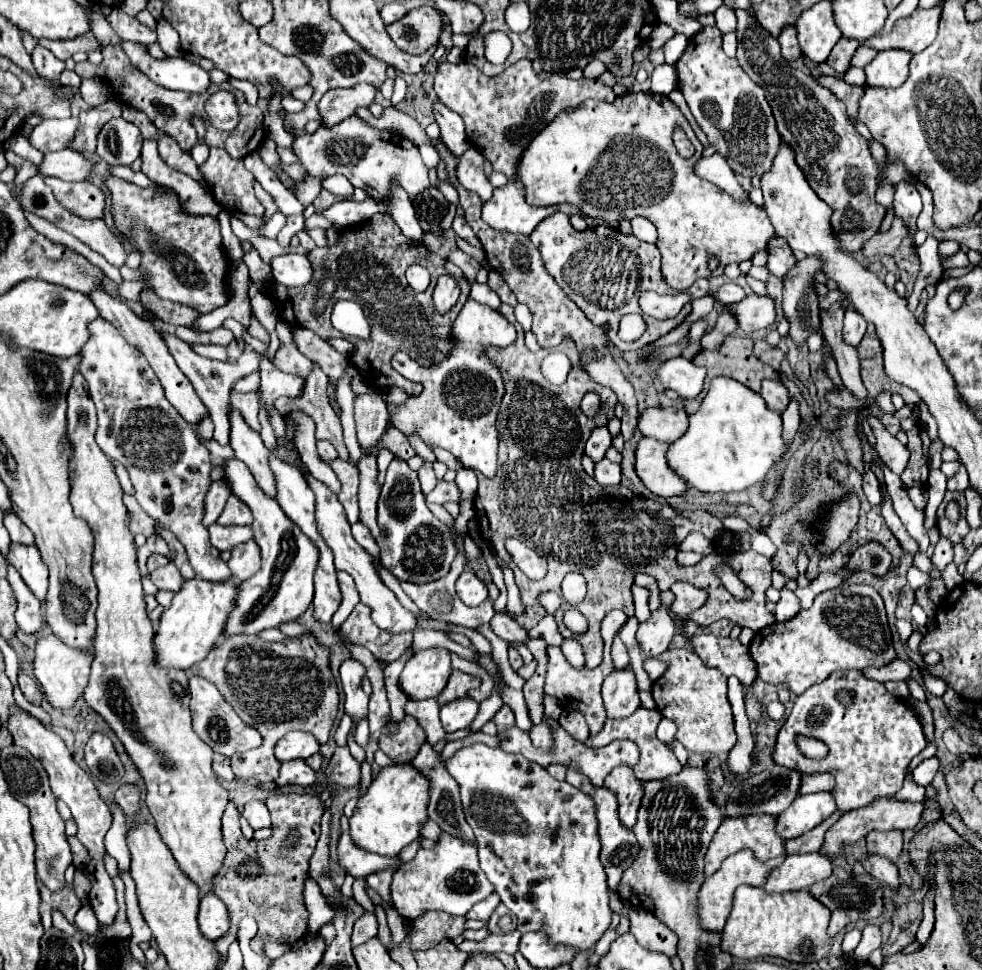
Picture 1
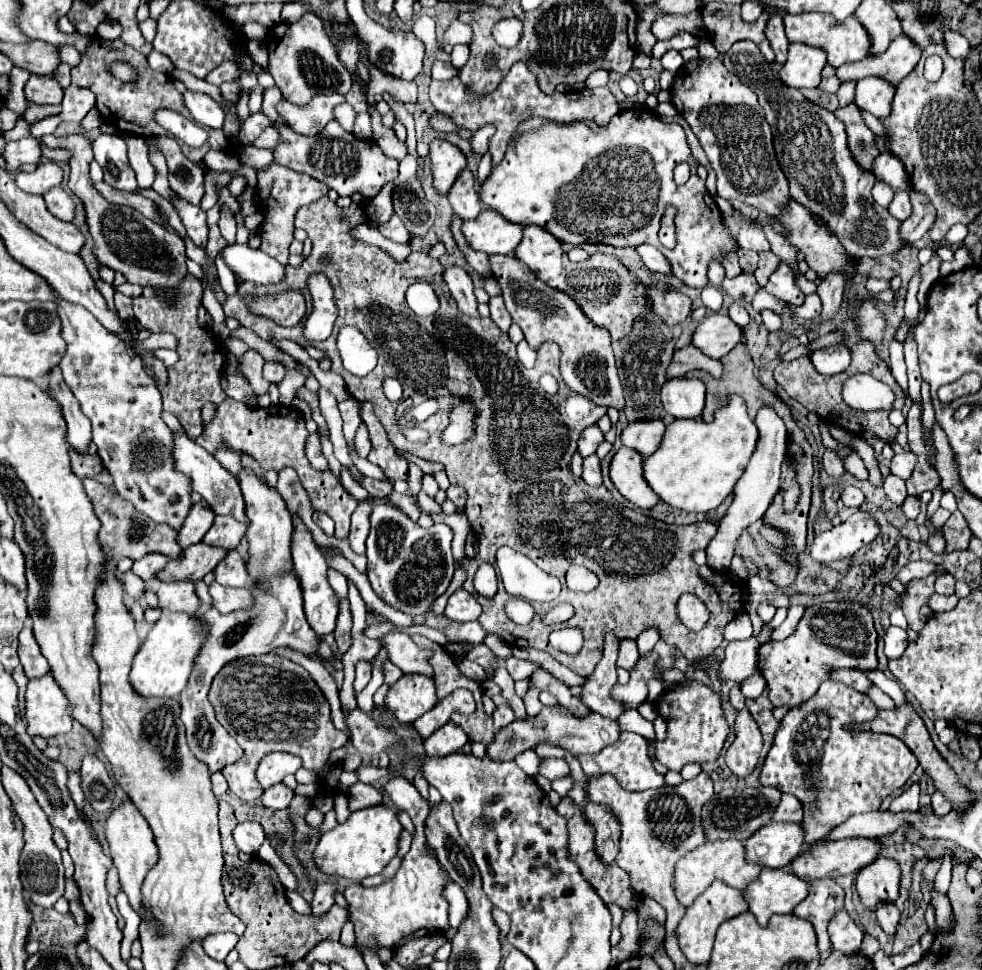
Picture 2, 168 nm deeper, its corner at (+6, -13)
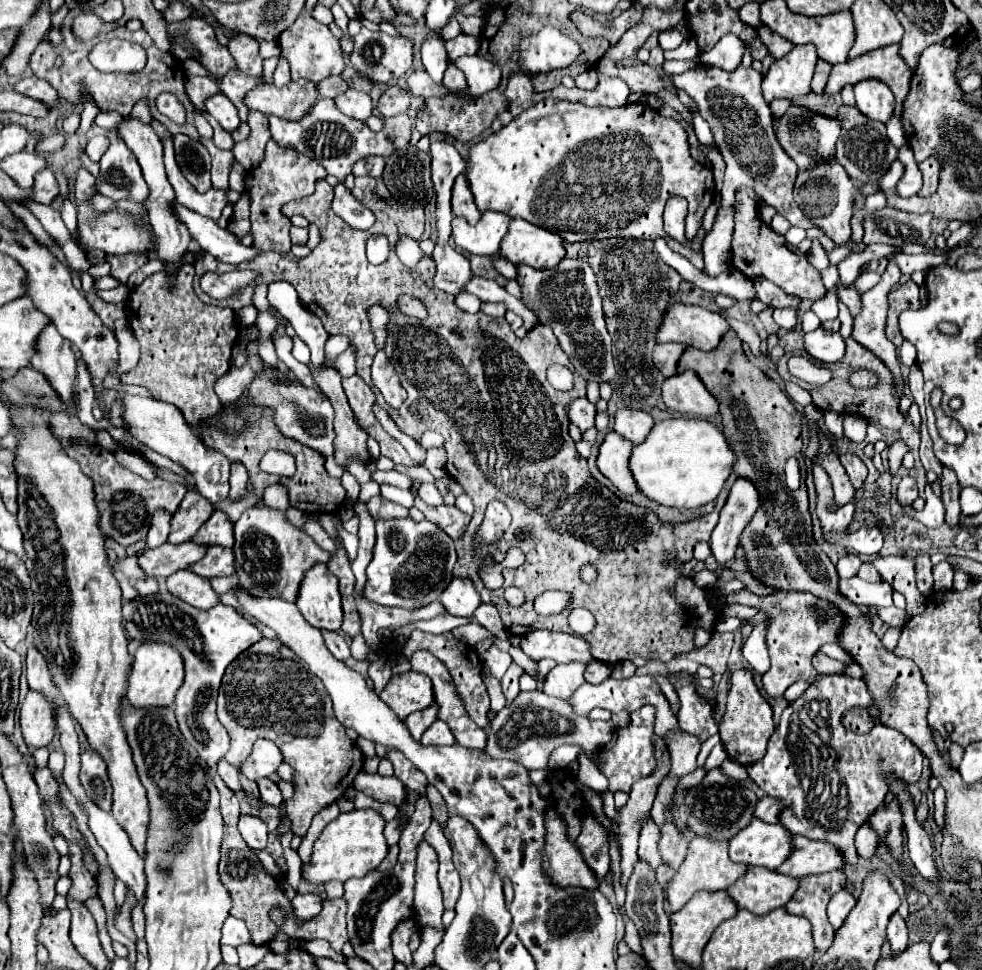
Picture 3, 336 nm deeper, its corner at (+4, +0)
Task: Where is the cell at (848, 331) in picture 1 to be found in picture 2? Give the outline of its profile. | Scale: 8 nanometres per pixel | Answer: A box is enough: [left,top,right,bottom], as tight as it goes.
[811,345,851,375]

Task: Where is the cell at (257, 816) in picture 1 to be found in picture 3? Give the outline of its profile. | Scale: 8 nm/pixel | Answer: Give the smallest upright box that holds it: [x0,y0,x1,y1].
[239,816,267,850]

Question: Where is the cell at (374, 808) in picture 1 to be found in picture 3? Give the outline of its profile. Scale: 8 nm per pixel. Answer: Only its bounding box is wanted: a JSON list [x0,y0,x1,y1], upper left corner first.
[303,810,387,884]

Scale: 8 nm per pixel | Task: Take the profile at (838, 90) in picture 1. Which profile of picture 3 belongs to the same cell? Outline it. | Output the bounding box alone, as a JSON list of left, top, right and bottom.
[837,106,897,184]

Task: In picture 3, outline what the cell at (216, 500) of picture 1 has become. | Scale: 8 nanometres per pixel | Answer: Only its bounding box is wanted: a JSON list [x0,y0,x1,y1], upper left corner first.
[169,490,215,544]

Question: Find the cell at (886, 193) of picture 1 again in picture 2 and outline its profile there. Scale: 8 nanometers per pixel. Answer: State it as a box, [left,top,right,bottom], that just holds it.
[873,181,895,207]

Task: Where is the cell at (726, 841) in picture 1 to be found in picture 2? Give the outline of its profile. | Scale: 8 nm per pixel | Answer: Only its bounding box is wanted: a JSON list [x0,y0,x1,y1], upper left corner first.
[675,841,759,907]

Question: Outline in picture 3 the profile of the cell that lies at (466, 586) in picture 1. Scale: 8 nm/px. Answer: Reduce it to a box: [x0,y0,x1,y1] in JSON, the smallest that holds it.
[439,578,481,616]

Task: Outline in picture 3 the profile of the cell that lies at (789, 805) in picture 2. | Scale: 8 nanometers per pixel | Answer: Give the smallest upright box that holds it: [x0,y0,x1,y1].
[755,796,785,824]

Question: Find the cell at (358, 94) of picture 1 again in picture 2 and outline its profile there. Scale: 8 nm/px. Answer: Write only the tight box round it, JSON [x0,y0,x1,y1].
[275,95,343,135]

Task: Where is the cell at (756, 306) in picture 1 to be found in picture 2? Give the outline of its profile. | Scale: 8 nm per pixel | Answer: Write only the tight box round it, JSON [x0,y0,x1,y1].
[691,313,741,359]

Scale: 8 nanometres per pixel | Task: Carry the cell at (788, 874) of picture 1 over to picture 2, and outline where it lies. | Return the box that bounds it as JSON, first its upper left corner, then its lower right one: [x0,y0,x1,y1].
[743,869,809,925]

